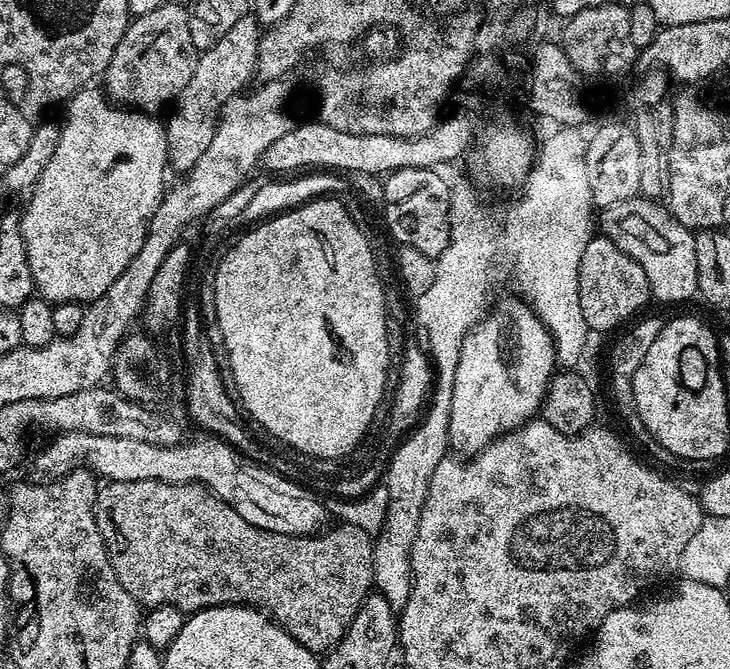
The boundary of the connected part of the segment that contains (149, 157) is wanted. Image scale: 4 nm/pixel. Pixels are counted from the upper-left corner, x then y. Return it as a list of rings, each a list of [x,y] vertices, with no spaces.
[[[88,86],[81,87],[67,101],[68,118],[62,122],[61,141],[58,142],[58,148],[54,151],[53,158],[47,163],[46,168],[42,170],[41,177],[38,178],[35,187],[32,188],[28,196],[30,197],[28,205],[22,208],[20,217],[20,233],[23,234],[26,242],[26,254],[30,262],[32,283],[35,291],[53,305],[77,303],[87,306],[102,294],[106,294],[106,290],[110,290],[110,286],[114,286],[118,274],[122,274],[122,270],[126,270],[126,266],[130,266],[134,254],[138,254],[138,250],[142,250],[142,242],[148,233],[148,222],[151,220],[152,215],[155,214],[156,208],[160,205],[160,199],[163,198],[166,191],[164,168],[167,169],[169,163],[164,124],[161,121],[156,121],[159,119],[155,115],[139,110],[129,110],[124,106],[117,106],[108,99],[103,91],[91,92],[90,89],[91,87]]]

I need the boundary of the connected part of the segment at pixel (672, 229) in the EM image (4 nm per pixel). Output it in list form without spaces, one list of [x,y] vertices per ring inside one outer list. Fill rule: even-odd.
[[[637,195],[630,200],[618,202],[617,205],[612,205],[609,208],[603,209],[601,218],[599,217],[598,224],[602,227],[603,235],[610,238],[610,242],[614,242],[614,246],[618,246],[618,250],[622,250],[622,254],[630,254],[630,258],[634,258],[634,262],[638,262],[638,266],[642,266],[642,270],[646,270],[646,282],[648,283],[648,290],[653,301],[661,300],[664,304],[680,304],[683,300],[688,300],[691,296],[697,295],[696,287],[698,286],[698,254],[696,253],[696,238],[693,229],[682,226],[682,222],[678,222],[678,218],[674,218],[671,212],[663,203],[655,204],[655,199],[645,198],[643,195]]]

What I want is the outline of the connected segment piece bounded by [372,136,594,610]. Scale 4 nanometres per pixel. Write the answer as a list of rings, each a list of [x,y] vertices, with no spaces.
[[[556,136],[550,137],[544,145],[541,143],[532,170],[519,193],[520,201],[510,205],[505,212],[495,212],[490,205],[483,204],[479,196],[481,193],[471,183],[468,184],[451,185],[448,197],[452,219],[450,242],[444,253],[436,260],[436,273],[430,290],[426,290],[426,294],[417,296],[414,300],[416,320],[420,323],[421,330],[428,335],[426,348],[434,365],[434,391],[431,393],[430,403],[422,419],[401,440],[391,460],[388,461],[386,469],[389,509],[386,510],[383,531],[374,540],[372,578],[375,591],[388,599],[388,606],[393,610],[403,608],[408,601],[408,595],[412,589],[412,547],[422,518],[422,506],[426,502],[434,466],[438,466],[438,462],[445,459],[450,452],[448,442],[450,402],[462,342],[468,331],[477,322],[483,320],[489,311],[488,299],[492,296],[492,287],[507,276],[513,276],[516,279],[516,288],[521,292],[517,293],[527,301],[532,311],[540,317],[540,321],[548,327],[548,333],[552,335],[552,343],[556,345],[557,361],[565,369],[572,370],[577,367],[576,363],[584,352],[584,339],[590,336],[586,318],[582,318],[582,304],[578,302],[578,266],[582,262],[582,253],[586,251],[586,246],[592,241],[594,235],[594,229],[592,229],[592,224],[594,228],[594,216],[592,220],[594,205],[584,150],[572,148],[570,141],[559,140]]]

